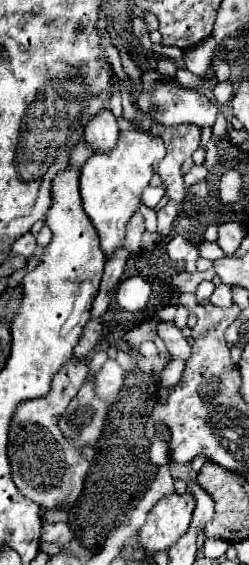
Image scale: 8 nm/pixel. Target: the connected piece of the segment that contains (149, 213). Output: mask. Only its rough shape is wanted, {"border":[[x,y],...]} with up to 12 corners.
{"border":[[141,206],[145,218],[146,231],[157,231],[157,214],[155,210]]}

